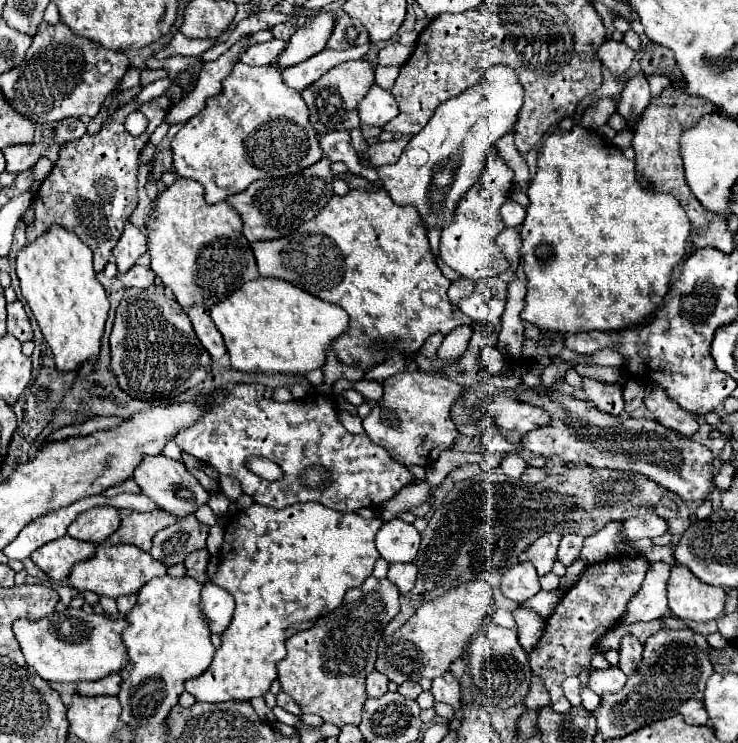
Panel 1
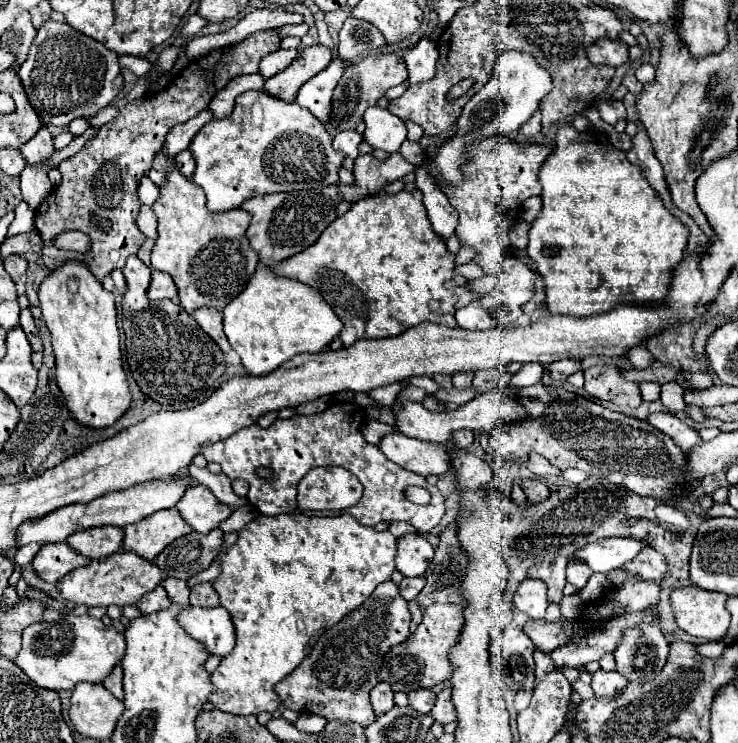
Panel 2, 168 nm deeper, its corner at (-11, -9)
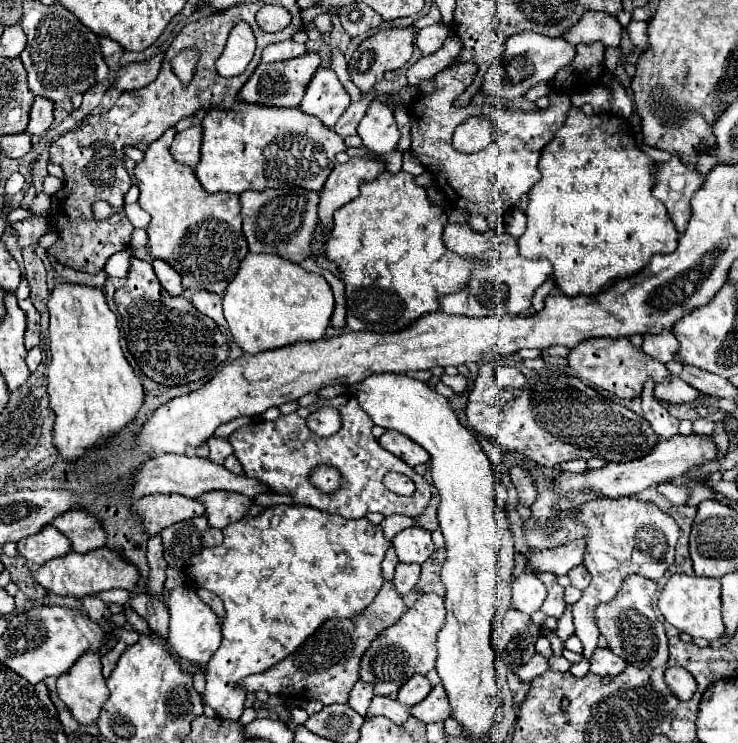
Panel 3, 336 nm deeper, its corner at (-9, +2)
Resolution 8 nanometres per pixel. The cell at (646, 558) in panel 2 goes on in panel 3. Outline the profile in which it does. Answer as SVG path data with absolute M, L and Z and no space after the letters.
M622 496L618 500L610 498L600 498L600 500L590 500L586 504L580 504L572 512L574 520L584 524L586 528L586 552L582 564L592 576L590 586L582 592L582 598L574 604L572 614L574 614L574 634L582 640L584 644L584 656L590 658L592 652L598 646L598 628L594 628L592 620L592 610L600 602L608 602L616 596L620 590L622 582L630 574L642 574L644 578L650 580L660 580L664 572L674 564L674 544L678 540L678 524L672 516L662 512L656 504L652 502L642 502L636 500L634 496Z

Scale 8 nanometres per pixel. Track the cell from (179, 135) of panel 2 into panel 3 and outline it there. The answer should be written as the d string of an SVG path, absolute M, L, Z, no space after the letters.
M170 128L162 140L146 148L144 160L134 168L136 186L140 188L138 204L152 216L148 224L148 248L152 258L168 262L182 276L184 288L222 294L248 254L242 234L240 200L236 194L206 192L194 170L172 158L170 144L174 136L176 130Z

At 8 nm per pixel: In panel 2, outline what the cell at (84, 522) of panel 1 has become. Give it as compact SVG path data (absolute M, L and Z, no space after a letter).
M96 527L74 533L68 537L68 545L82 555L94 555L90 559L104 559L122 547L124 531L120 527Z

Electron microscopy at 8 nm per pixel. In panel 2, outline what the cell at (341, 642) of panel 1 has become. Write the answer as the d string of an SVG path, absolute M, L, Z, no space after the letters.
M392 581L382 583L366 603L348 613L336 627L330 627L300 667L276 685L284 707L296 713L316 713L326 721L354 721L368 727L376 717L368 703L368 693L378 683L384 655L408 637L408 625L408 603L398 595L398 587Z

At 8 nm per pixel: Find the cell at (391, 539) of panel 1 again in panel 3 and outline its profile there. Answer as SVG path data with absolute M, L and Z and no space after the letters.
M412 526L398 532L392 538L392 546L398 554L398 560L408 562L408 564L410 562L422 564L434 552L434 542L430 538L430 532L420 526Z

